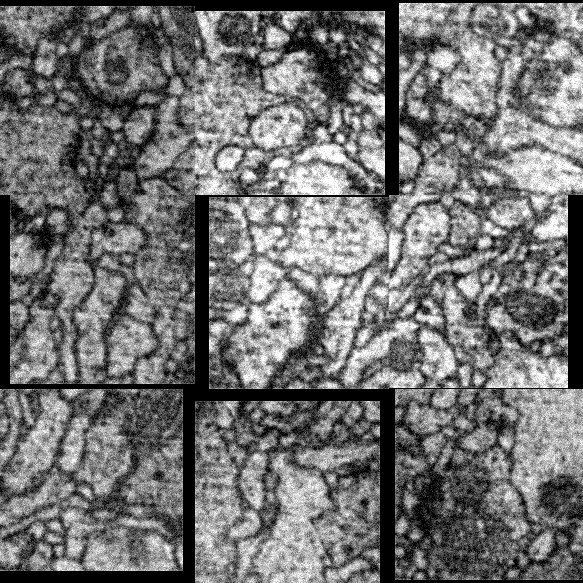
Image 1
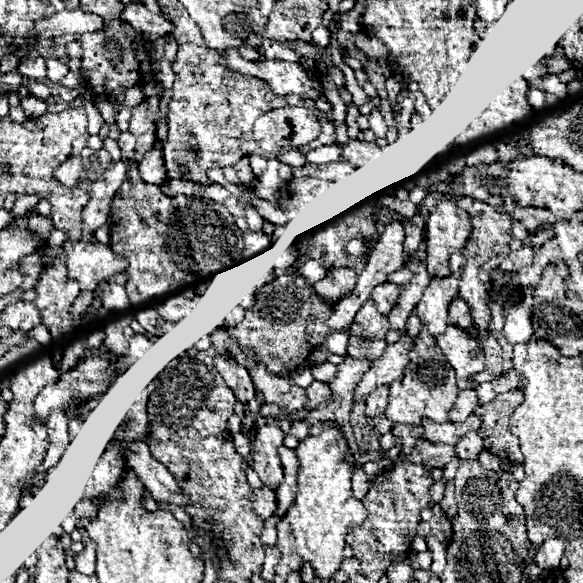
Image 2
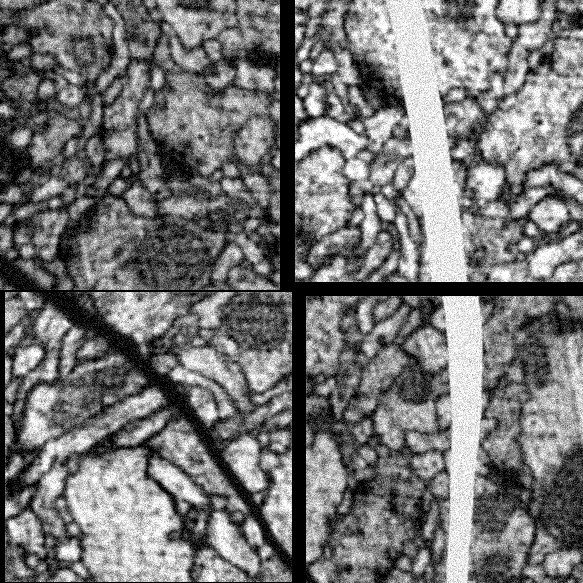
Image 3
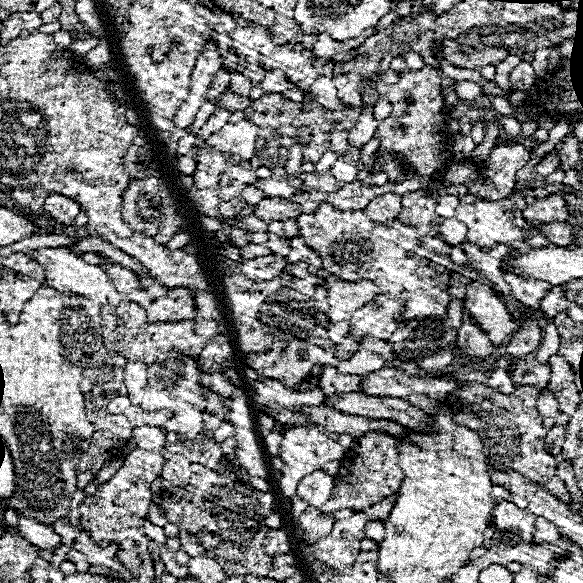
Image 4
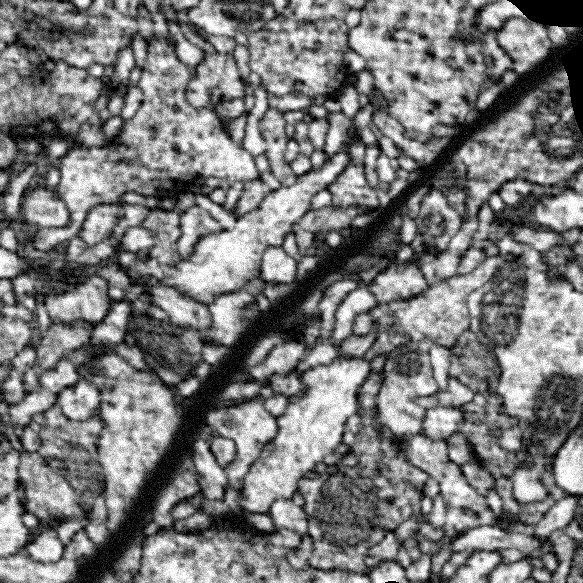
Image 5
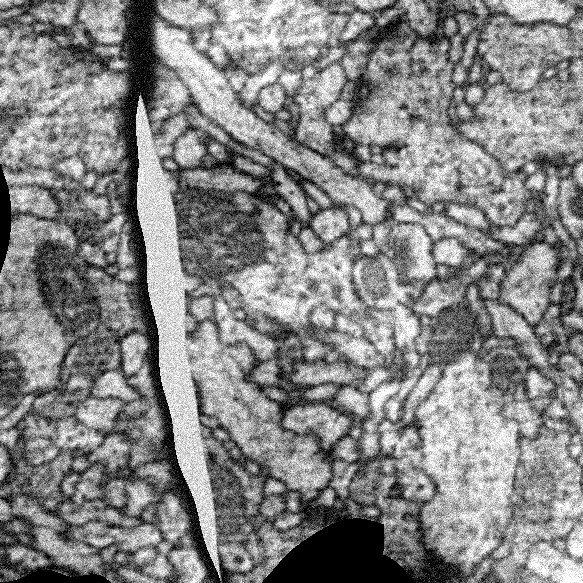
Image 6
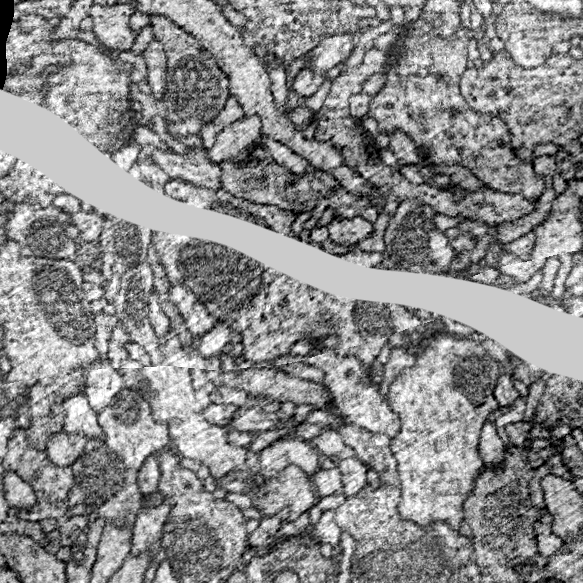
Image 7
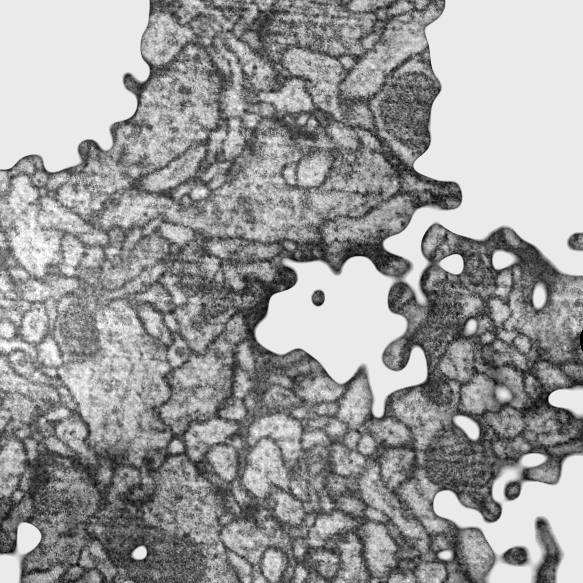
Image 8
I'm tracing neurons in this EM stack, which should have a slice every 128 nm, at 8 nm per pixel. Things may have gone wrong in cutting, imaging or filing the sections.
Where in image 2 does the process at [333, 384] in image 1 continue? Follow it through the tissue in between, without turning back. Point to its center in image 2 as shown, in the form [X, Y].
[318, 393]

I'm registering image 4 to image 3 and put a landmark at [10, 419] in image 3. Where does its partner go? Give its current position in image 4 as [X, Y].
[550, 433]

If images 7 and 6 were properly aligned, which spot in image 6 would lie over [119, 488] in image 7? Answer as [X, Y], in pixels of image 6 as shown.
[146, 443]

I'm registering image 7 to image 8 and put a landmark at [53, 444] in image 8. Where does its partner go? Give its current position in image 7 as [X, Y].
[505, 467]

